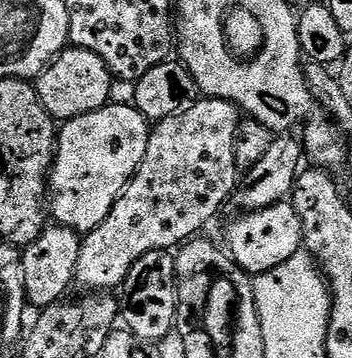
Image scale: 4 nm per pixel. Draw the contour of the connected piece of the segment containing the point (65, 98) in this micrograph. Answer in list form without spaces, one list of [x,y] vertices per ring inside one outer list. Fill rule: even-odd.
[[[68,47],[39,74],[34,82],[39,92],[45,111],[54,117],[56,122],[72,121],[81,115],[89,115],[97,111],[111,99],[111,68],[104,63],[101,55],[88,49]]]

